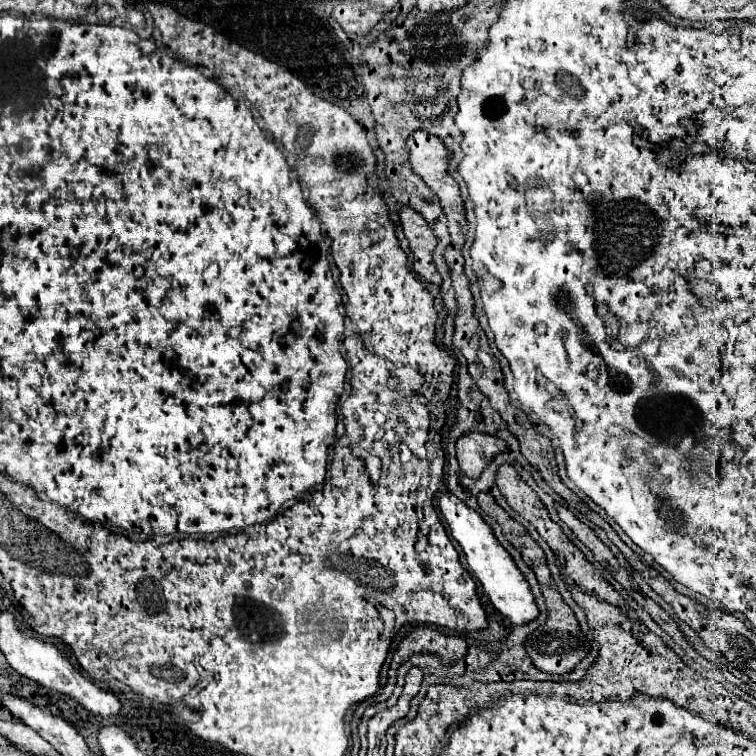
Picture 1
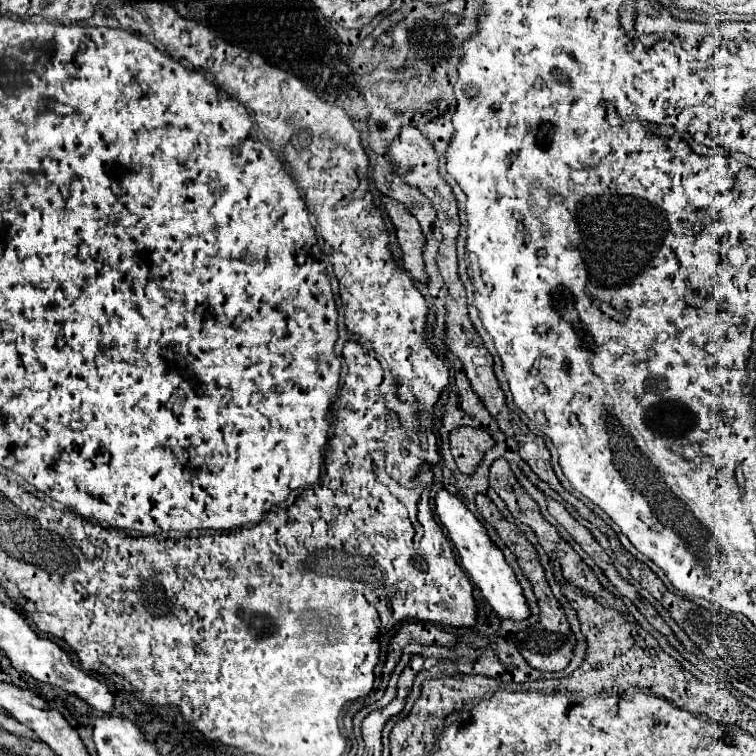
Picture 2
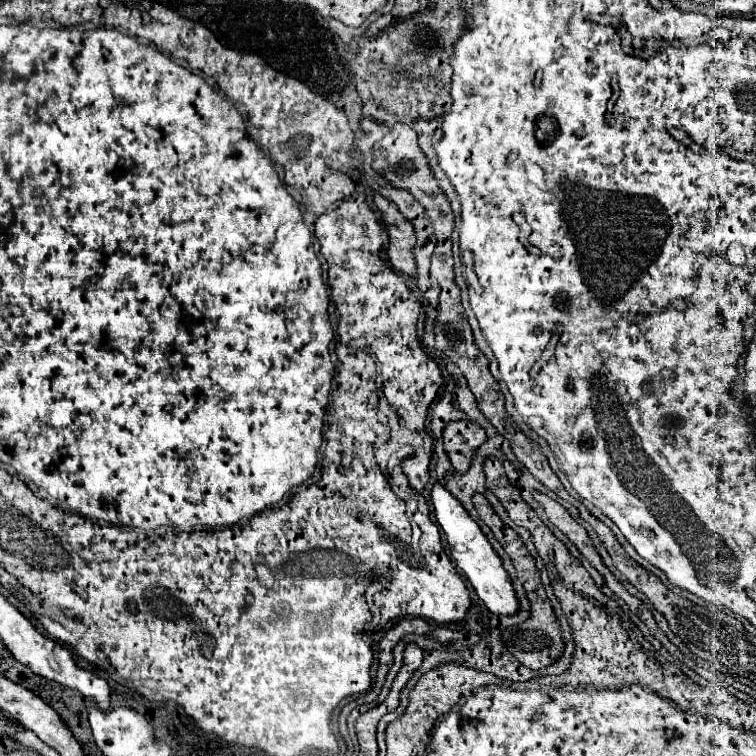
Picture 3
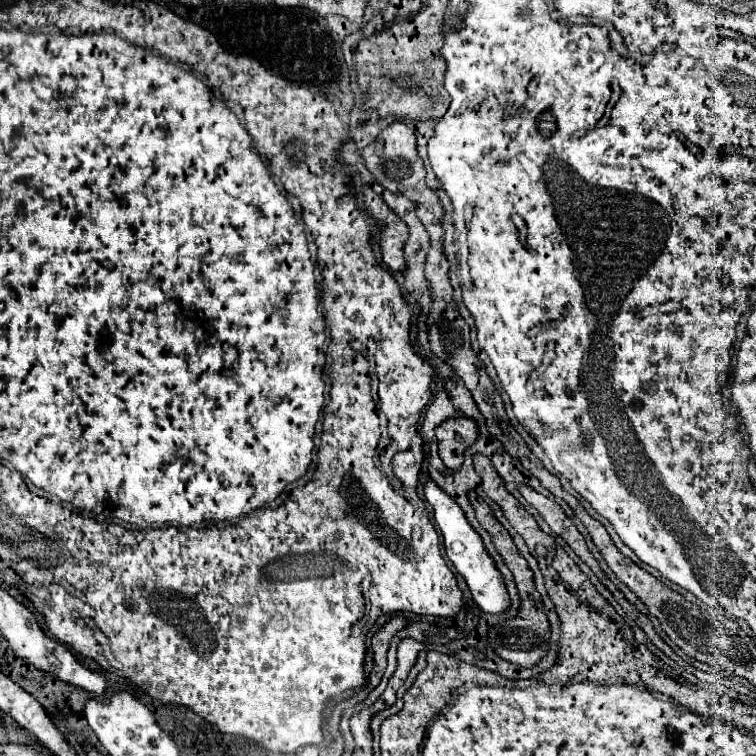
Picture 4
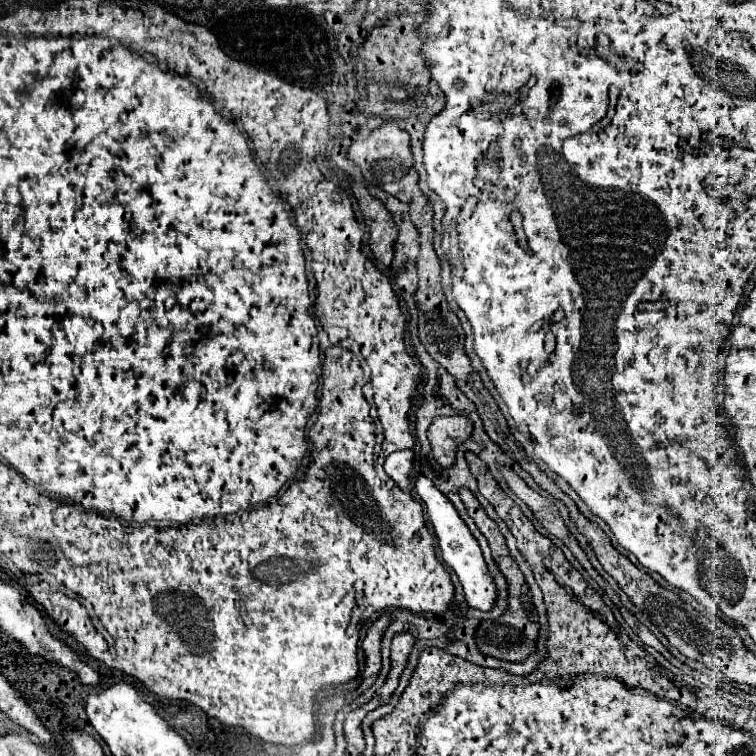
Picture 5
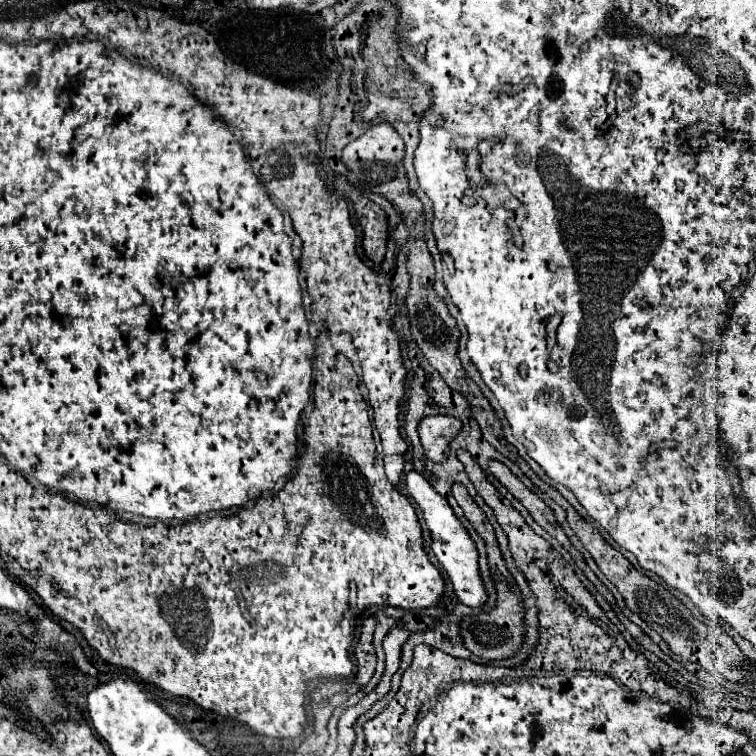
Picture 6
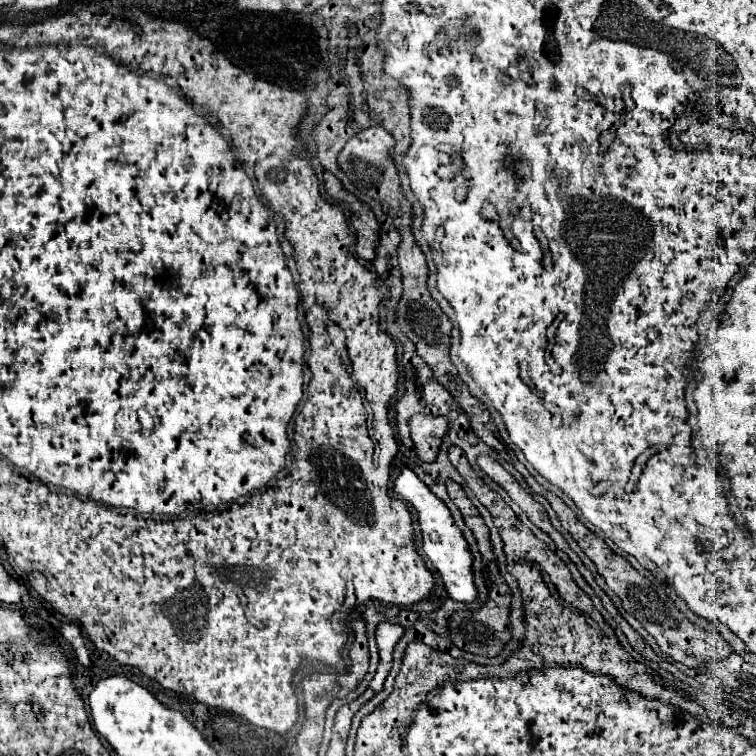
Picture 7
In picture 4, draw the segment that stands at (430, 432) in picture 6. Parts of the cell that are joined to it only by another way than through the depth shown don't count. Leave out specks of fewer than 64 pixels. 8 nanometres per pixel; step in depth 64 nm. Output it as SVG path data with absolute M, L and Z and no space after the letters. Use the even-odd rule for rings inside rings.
M464 416L448 418L436 428L438 454L446 468L458 470L462 464L462 452L476 440L478 426L474 420Z

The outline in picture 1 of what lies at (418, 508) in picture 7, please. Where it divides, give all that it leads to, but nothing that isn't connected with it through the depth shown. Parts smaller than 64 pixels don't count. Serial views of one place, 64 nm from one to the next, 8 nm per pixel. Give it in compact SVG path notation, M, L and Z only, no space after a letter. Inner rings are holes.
M450 492L440 494L438 506L440 506L442 518L446 520L446 524L450 528L452 538L460 544L460 548L464 552L464 558L466 558L466 564L468 564L468 572L472 574L472 578L476 578L482 584L484 594L488 596L492 606L504 618L508 618L512 624L528 624L530 620L534 620L538 616L538 608L534 604L534 596L532 596L526 580L522 578L520 570L516 568L514 560L510 558L510 554L494 538L492 528L480 518L480 514L476 514L472 508L468 508L462 500L452 496Z

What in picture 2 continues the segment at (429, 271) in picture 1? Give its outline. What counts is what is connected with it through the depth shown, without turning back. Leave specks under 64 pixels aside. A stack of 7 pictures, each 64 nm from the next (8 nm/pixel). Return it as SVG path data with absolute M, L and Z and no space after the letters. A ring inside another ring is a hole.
M382 196L382 206L388 212L390 222L394 224L398 246L400 246L400 260L398 264L410 272L410 276L418 282L426 280L424 272L424 260L422 260L422 246L424 246L424 236L420 232L420 226L416 218L396 200Z

